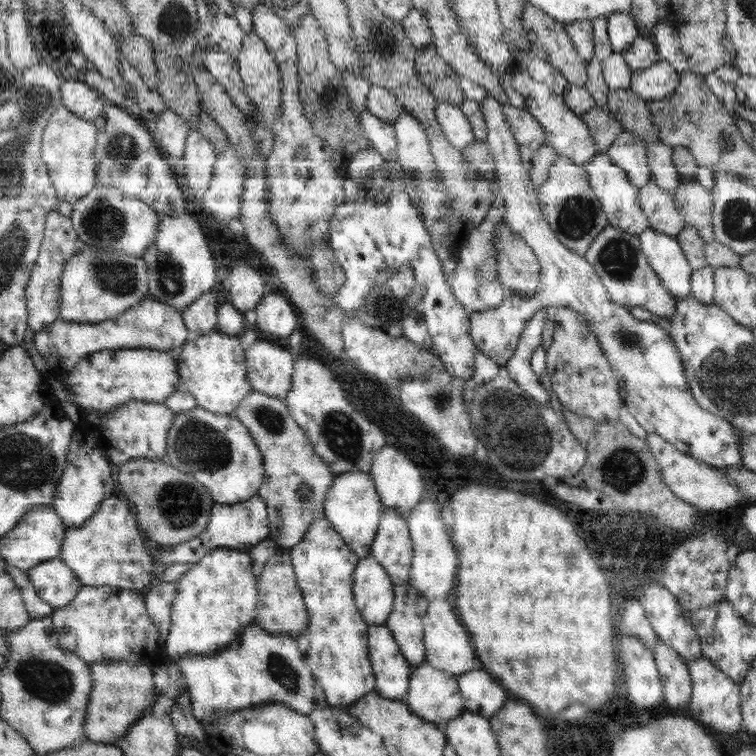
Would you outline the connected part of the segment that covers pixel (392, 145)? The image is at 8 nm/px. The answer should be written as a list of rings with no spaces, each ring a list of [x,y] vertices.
[[[366,108],[361,112],[359,118],[365,138],[370,141],[372,148],[375,148],[386,161],[396,161],[397,140],[392,124],[376,118]]]

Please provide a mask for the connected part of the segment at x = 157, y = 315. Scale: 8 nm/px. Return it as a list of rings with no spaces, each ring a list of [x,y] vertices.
[[[147,296],[112,320],[97,323],[72,322],[59,316],[48,328],[35,333],[31,344],[36,346],[50,369],[58,366],[72,371],[81,358],[99,350],[152,349],[168,353],[169,350],[182,348],[190,337],[180,309]]]

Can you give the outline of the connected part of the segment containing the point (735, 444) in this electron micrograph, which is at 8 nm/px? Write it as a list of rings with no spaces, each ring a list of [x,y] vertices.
[[[488,95],[481,102],[482,114],[486,121],[487,138],[484,140],[495,163],[495,173],[492,180],[497,185],[498,192],[504,200],[506,207],[506,224],[512,233],[516,233],[519,241],[526,243],[535,253],[540,265],[539,287],[536,296],[528,296],[522,302],[510,302],[510,296],[506,294],[504,302],[498,307],[474,311],[469,315],[471,322],[470,334],[477,346],[477,350],[491,358],[498,365],[504,365],[514,354],[521,332],[526,327],[528,319],[538,310],[545,307],[551,309],[568,308],[582,315],[586,326],[596,335],[604,356],[610,363],[612,372],[617,378],[623,391],[621,399],[628,412],[644,427],[647,433],[657,434],[670,444],[673,444],[684,454],[696,458],[702,463],[715,466],[718,469],[730,468],[730,466],[742,467],[740,441],[744,431],[739,430],[727,420],[714,416],[711,412],[698,406],[694,400],[690,387],[685,377],[685,368],[680,358],[680,353],[669,337],[669,334],[656,323],[644,322],[637,319],[628,308],[612,302],[603,285],[601,278],[596,274],[594,267],[583,257],[568,250],[557,238],[548,222],[544,220],[536,188],[530,181],[530,173],[522,165],[520,152],[516,139],[513,137],[510,125],[504,116],[501,104]]]

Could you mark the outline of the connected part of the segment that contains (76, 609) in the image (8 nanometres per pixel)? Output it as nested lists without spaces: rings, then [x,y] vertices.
[[[82,585],[77,597],[64,608],[54,608],[50,617],[56,627],[60,645],[80,657],[88,666],[92,663],[124,660],[132,664],[139,662],[154,669],[164,663],[164,640],[160,638],[158,627],[154,626],[148,616],[144,599],[134,591],[115,586]]]

